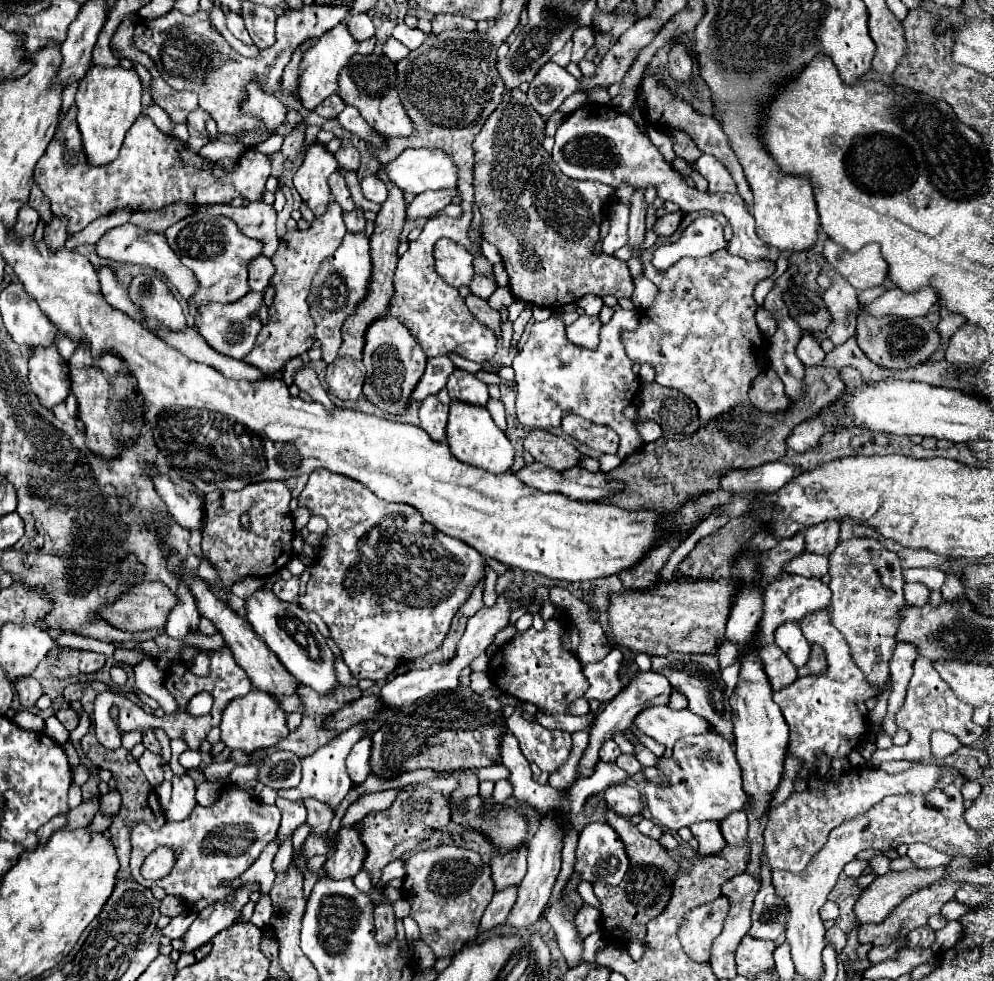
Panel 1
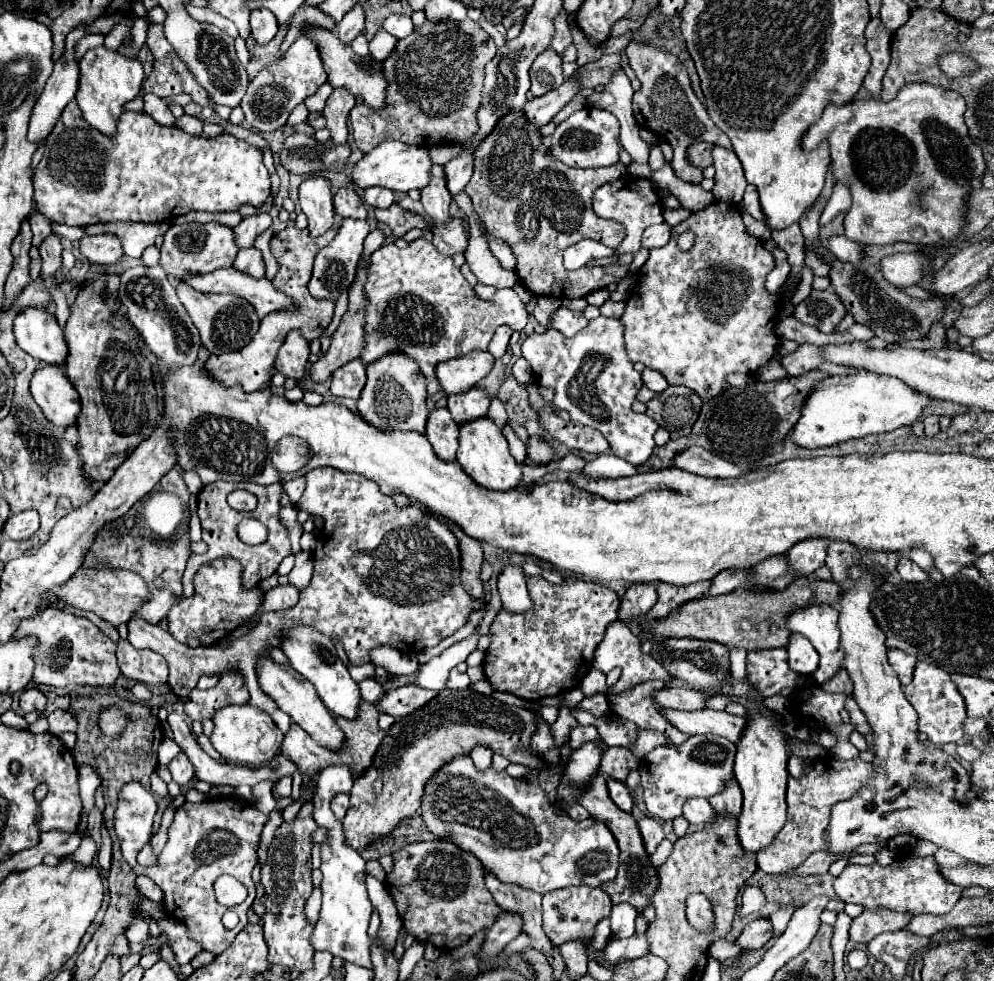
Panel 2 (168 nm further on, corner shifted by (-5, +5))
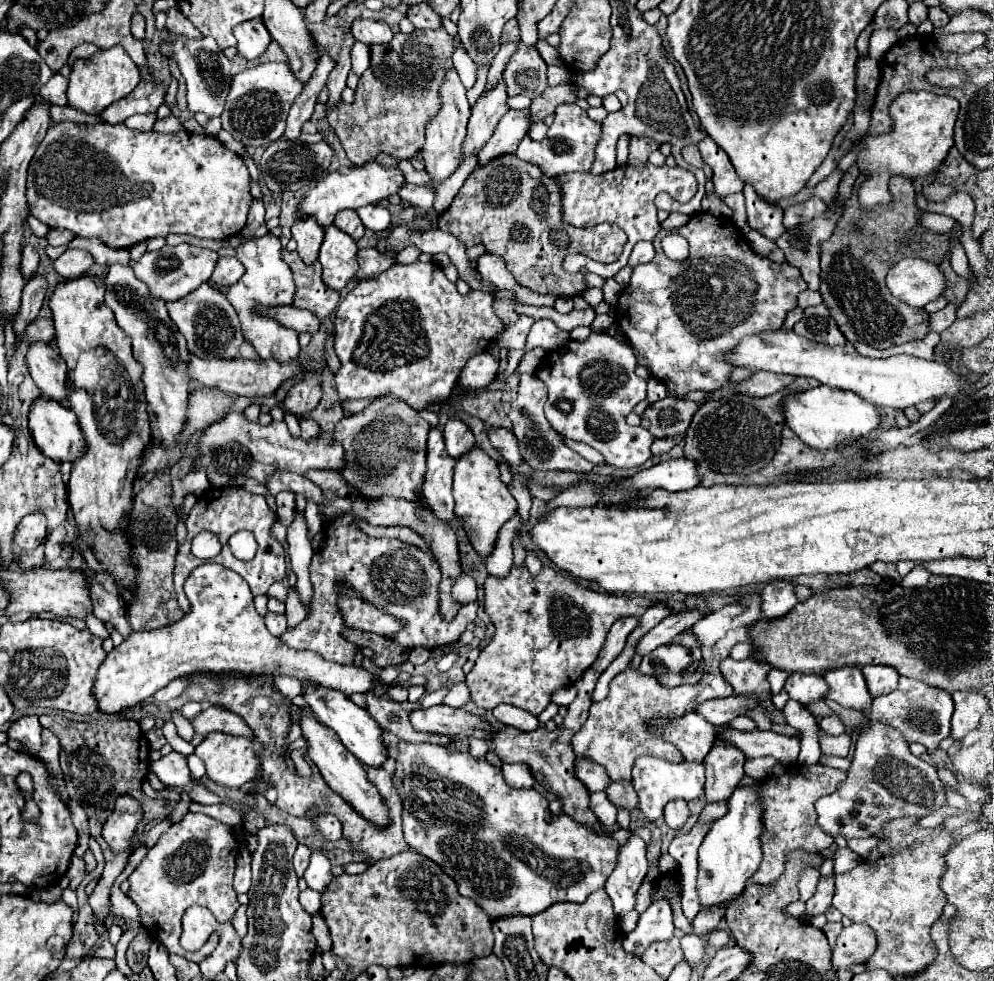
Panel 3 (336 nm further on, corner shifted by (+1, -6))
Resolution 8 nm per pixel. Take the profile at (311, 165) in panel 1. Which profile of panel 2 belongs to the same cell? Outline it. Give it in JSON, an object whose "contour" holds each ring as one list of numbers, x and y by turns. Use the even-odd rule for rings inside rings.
{"contour":[[311,177,299,187,299,205,309,221,309,235,319,237,335,225,331,185,323,177]]}

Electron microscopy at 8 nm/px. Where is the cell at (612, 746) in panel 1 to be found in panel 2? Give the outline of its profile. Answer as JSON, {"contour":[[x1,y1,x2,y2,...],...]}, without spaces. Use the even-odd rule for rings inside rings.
{"contour":[[607,747,605,755,601,759,601,771,605,775,609,775,611,779,623,781,627,779,627,775,637,769,639,761,633,757,631,751,627,751,627,747]]}

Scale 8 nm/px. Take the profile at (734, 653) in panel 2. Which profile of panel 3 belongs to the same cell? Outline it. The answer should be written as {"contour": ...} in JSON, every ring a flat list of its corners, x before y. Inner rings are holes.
{"contour":[[739,642,739,644,733,646,733,650,731,650,729,656,733,656,733,660,743,660,743,658,749,658,751,654,753,654,751,644,749,642]]}

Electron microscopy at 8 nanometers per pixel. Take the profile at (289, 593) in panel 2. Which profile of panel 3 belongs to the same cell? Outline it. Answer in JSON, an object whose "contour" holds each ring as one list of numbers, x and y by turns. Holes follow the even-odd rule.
{"contour":[[267,612,265,614,265,624,267,624,267,630,273,634,273,636,281,636,287,628,287,616,285,614,275,614,275,612]]}

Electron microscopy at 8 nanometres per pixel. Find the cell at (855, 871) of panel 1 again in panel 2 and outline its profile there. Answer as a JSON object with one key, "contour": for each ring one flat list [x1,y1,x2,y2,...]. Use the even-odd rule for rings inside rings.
{"contour":[[911,853,899,855,897,861,883,867,879,863,871,865,847,865,843,873,833,881,833,889,843,903,857,903,865,909,889,909,909,913,911,917,929,913,929,915,943,915,953,909,953,905,961,899,963,887,953,885,941,877,939,865,933,855,927,857,913,857]]}

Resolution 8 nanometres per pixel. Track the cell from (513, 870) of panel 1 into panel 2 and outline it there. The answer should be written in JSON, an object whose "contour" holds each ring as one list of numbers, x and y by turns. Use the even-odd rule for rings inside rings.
{"contour":[[485,875,485,885,497,905,507,913,517,913,523,919,523,933,531,937,531,947,547,957,553,957,553,945,541,929,541,895,517,885,505,885,495,875]]}

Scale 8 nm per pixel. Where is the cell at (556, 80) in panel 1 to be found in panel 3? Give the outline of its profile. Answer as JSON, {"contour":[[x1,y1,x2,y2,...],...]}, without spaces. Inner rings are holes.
{"contour":[[523,42,519,44,519,50,511,56,511,60,505,68,505,84,507,84,509,96,525,94,533,100,545,92,545,88,547,88,547,64,535,46,525,46]]}

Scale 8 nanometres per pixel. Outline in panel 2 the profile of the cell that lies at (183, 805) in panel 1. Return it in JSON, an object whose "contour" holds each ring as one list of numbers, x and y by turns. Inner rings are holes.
{"contour":[[179,753,167,767,169,767,171,775,173,775,173,781,177,781,181,787,187,787,193,781,193,765,187,759,187,755]]}

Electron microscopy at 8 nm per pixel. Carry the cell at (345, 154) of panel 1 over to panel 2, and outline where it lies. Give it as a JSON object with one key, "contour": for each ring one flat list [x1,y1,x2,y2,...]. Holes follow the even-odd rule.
{"contour":[[335,89,327,99,323,117,327,119,327,129,335,143,347,143,347,117,355,105,355,97,347,89]]}

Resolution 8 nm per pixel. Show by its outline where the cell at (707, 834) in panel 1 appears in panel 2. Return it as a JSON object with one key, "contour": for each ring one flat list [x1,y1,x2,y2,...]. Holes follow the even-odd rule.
{"contour":[[691,797,691,801,683,805,683,817,695,825,709,825,713,821,713,813,715,811,711,809,709,801,701,797]]}

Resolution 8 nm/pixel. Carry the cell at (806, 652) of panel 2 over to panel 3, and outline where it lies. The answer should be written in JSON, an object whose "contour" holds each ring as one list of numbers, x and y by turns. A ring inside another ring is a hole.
{"contour":[[791,672,785,682,785,692,791,700,797,700,799,704,811,704,815,700,825,698,827,684,821,674,803,674,803,672]]}

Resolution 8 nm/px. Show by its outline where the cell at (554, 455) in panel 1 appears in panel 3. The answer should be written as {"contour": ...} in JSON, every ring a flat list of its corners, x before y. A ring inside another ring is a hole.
{"contour":[[493,428,493,430,489,430,489,440,513,468,519,468,523,464,523,456,519,452,517,438,511,434,511,430]]}

